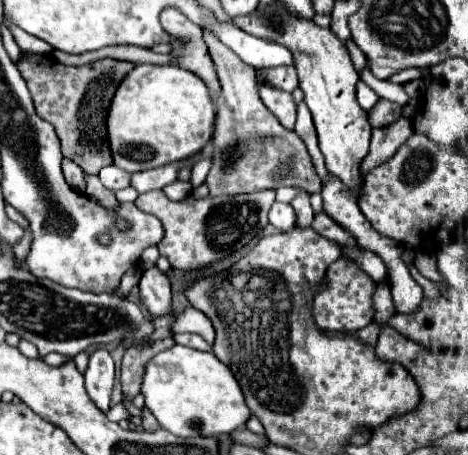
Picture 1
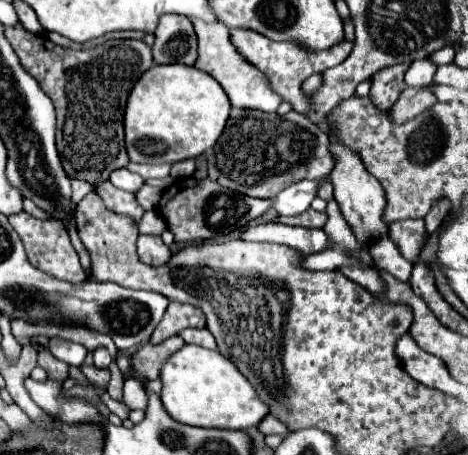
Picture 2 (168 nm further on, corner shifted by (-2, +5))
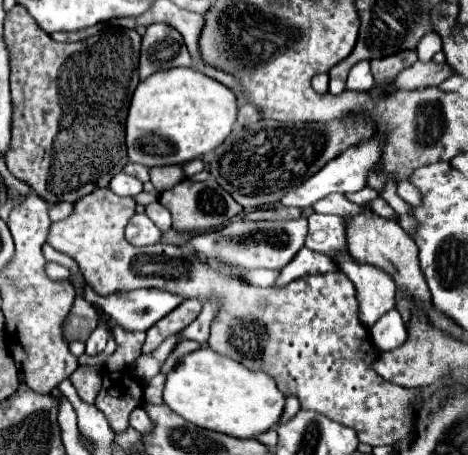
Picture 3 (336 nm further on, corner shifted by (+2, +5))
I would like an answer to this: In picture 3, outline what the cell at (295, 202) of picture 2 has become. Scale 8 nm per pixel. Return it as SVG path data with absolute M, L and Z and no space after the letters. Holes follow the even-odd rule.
M374 137L358 147L348 147L342 155L338 155L336 159L332 159L326 167L322 167L316 175L312 175L308 181L304 181L300 187L288 191L280 203L284 207L300 207L300 209L306 209L306 207L312 207L318 199L330 195L330 193L354 193L354 191L360 191L362 187L366 187L366 177L368 177L368 171L370 167L378 161L380 157L380 141Z

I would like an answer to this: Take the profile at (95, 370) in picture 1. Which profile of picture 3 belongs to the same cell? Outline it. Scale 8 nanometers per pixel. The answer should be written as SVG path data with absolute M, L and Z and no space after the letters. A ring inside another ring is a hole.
M98 325L92 335L88 337L86 341L86 355L98 355L104 351L106 347L106 341L108 341L108 333L106 333L106 327L104 325Z

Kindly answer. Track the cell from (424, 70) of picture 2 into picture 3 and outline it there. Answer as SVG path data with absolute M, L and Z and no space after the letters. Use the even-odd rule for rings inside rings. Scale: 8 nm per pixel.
M432 33L432 35L428 35L428 39L422 39L420 47L416 49L418 61L428 63L428 61L432 61L432 57L434 57L438 51L442 51L442 39L440 39L440 35Z

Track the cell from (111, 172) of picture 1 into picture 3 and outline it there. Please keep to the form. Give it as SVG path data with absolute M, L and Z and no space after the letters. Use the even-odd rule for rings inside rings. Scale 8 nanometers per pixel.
M118 173L112 177L110 181L110 189L116 193L116 195L138 195L142 191L142 181L138 181L136 177L132 175L126 175L126 173Z

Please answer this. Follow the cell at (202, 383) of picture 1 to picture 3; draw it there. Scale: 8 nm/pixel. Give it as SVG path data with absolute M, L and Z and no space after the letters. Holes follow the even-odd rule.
M200 347L184 355L166 375L164 403L192 425L250 439L278 423L284 409L284 395L280 395L276 383L272 383L268 375L248 371L210 347Z

